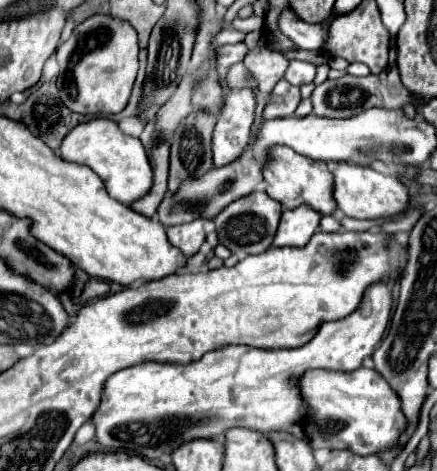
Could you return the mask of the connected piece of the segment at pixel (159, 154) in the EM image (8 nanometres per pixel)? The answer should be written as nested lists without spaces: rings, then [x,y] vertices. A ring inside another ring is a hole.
[[[174,95],[174,97],[170,97],[170,99],[160,107],[160,111],[156,113],[156,117],[146,123],[146,127],[144,127],[144,131],[142,131],[142,135],[140,135],[140,141],[142,141],[142,145],[144,145],[146,155],[148,155],[148,159],[150,159],[150,163],[152,163],[152,169],[154,169],[154,185],[152,185],[152,189],[150,189],[148,195],[144,195],[142,199],[138,199],[138,201],[132,203],[130,207],[132,207],[134,211],[146,215],[146,217],[154,217],[154,215],[156,215],[158,205],[160,205],[160,201],[164,199],[164,193],[168,191],[170,141],[172,141],[172,135],[174,135],[174,131],[178,129],[178,125],[184,123],[184,117],[188,117],[188,115],[194,111],[194,107],[192,107],[192,103],[190,103],[190,97],[192,97],[192,95]]]

